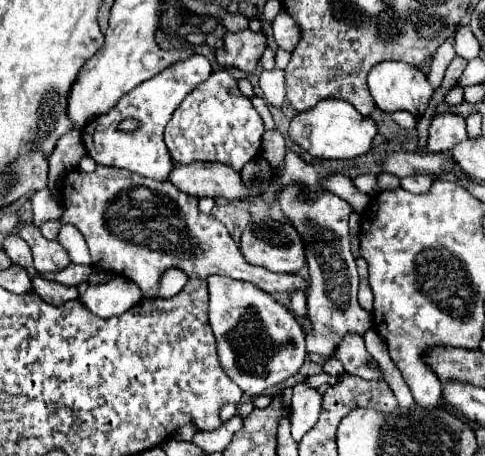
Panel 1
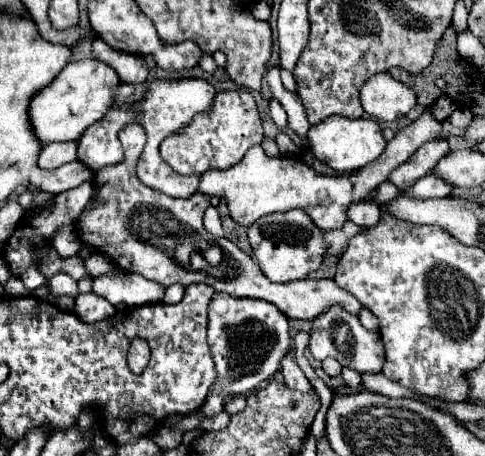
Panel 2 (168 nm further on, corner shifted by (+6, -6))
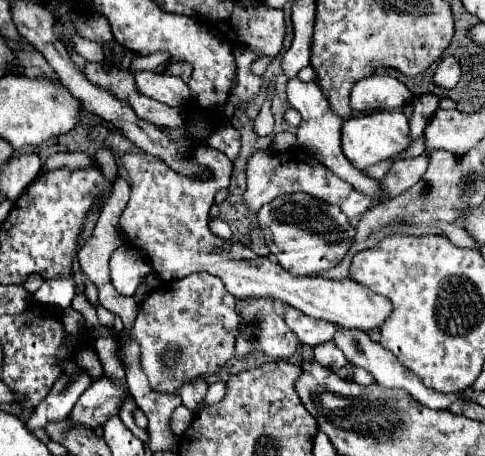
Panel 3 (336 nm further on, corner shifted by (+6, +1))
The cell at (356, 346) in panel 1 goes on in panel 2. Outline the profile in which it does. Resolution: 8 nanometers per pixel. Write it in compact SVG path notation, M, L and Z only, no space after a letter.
M344 368L342 370L342 378L344 378L344 382L346 382L348 388L360 388L362 386L362 378L352 368Z

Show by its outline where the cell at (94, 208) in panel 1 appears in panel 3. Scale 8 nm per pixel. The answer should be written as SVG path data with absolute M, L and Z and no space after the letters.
M200 145L193 153L192 162L212 169L212 177L206 181L190 181L188 177L178 177L178 173L174 173L164 161L156 157L126 155L120 159L122 169L130 177L130 201L122 211L120 229L126 237L126 243L142 251L164 281L178 281L194 271L206 271L220 277L234 299L282 301L296 307L304 315L326 319L342 327L358 327L362 331L370 331L372 327L382 325L382 321L392 311L390 301L352 279L334 281L320 275L294 277L268 257L262 257L260 271L254 271L252 259L256 255L250 247L242 247L230 239L216 237L208 227L208 213L216 191L230 185L232 161L226 159L224 153Z

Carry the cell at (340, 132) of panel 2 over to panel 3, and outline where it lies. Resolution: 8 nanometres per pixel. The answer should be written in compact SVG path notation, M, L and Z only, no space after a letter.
M374 111L350 117L342 123L342 151L356 169L366 169L378 161L390 159L410 143L408 119L400 111Z

